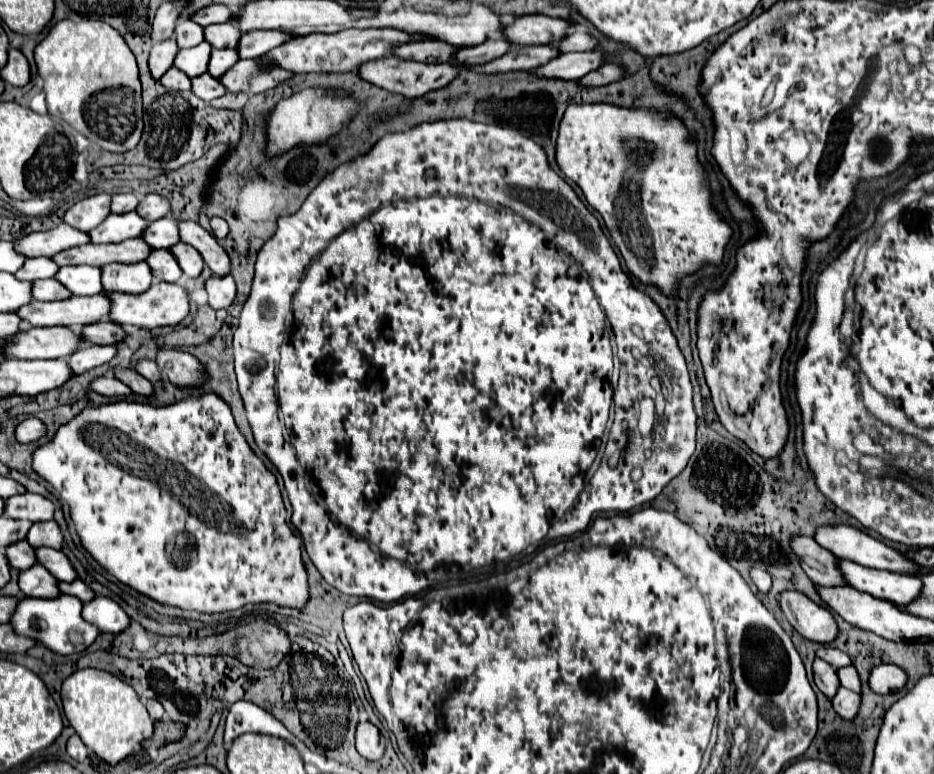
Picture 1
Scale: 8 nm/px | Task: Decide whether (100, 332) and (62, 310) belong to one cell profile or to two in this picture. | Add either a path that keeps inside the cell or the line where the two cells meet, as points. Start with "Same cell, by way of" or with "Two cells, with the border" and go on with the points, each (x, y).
Two cells, with the border (81, 332), (87, 325), (92, 325), (98, 323), (99, 321), (109, 319)

